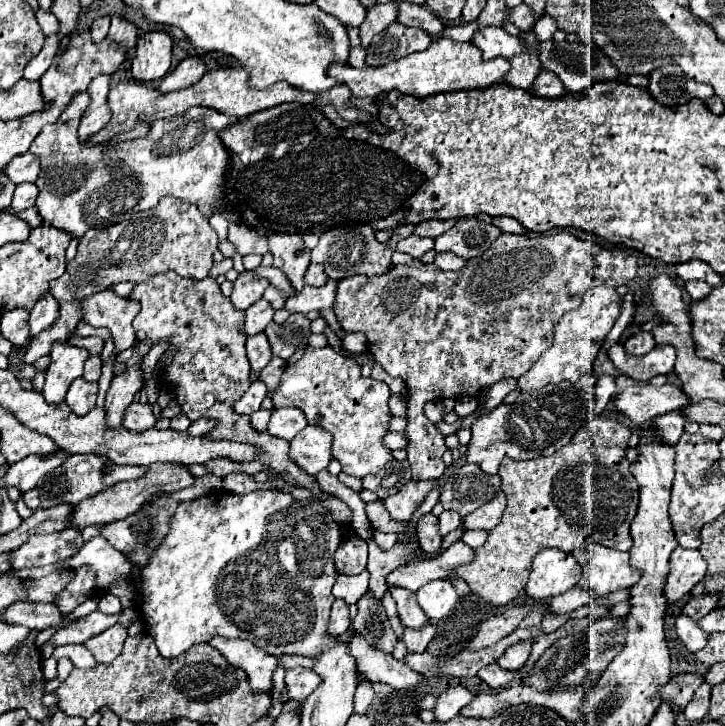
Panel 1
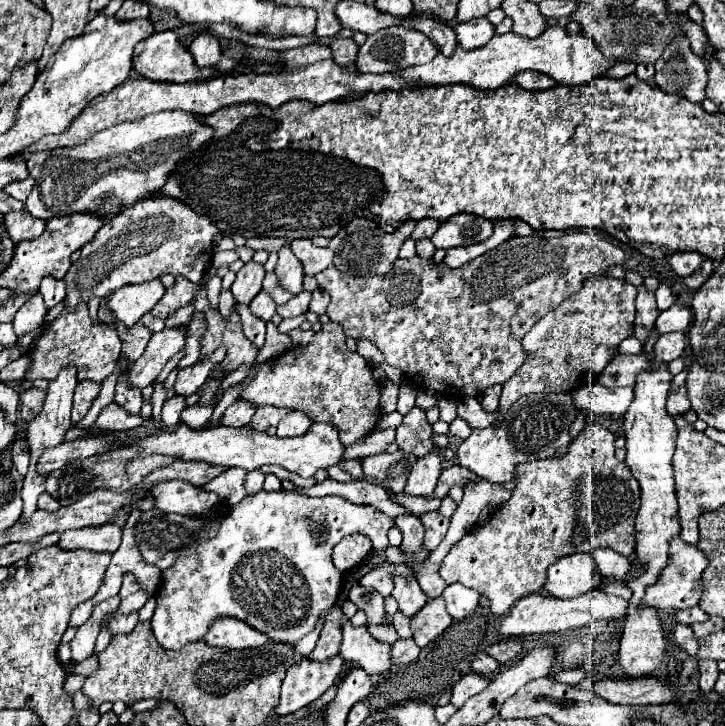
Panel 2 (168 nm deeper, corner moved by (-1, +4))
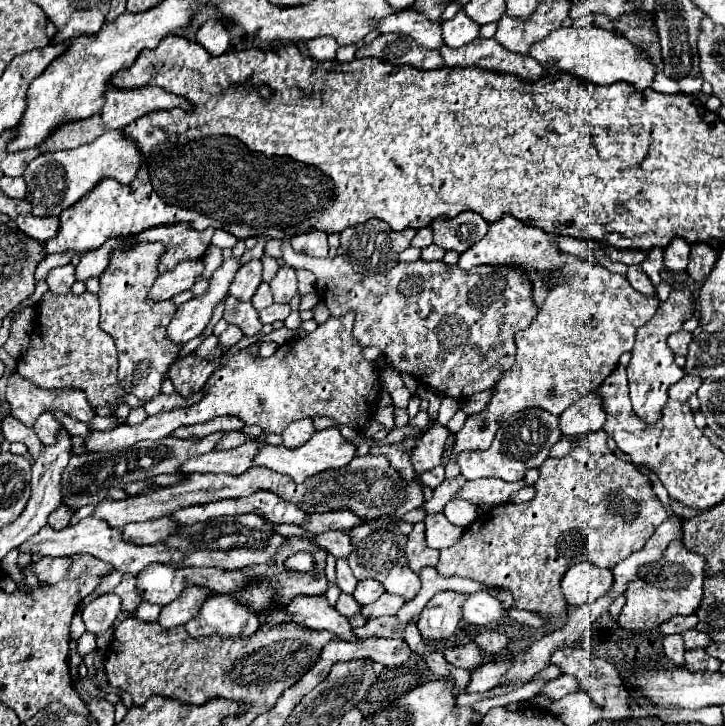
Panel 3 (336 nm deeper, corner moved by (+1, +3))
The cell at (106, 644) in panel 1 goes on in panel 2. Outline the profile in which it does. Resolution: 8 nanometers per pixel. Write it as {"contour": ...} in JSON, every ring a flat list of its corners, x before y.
{"contour":[[138,612,132,614,116,614,116,618,112,618,108,622,108,628,112,630,112,634,124,634,128,630,132,630,138,624]]}

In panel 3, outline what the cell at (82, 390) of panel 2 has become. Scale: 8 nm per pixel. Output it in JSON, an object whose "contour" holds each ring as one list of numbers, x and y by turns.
{"contour":[[14,375,14,377,8,377,8,387,6,387,6,401,10,403,10,409,12,409,12,415,16,419,20,419,24,425,32,427,34,421,38,419,38,415,42,411,52,411,52,409,58,409,58,411,64,411,66,415,70,415,72,419,78,419,82,423,88,423,92,417,94,417,94,409,92,405,86,401,86,393,80,391,80,389,40,389,40,387,34,387,34,383,28,383,24,377,20,375]]}

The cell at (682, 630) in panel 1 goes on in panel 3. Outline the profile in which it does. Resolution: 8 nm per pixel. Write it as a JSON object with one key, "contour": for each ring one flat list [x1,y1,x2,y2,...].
{"contour":[[668,635,668,637,664,637,664,653,666,653,678,667,684,667,686,649,684,649,684,639,682,639,682,635]]}

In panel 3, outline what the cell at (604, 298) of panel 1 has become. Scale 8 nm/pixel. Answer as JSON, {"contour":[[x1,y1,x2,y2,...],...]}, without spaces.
{"contour":[[504,215,500,221,492,223,486,237,474,243,474,247,464,251,458,259,458,265,462,269,470,269,470,267,484,265,484,263,522,267,534,283,534,301,540,307,540,311,528,329,518,331,516,365,510,371,506,371,504,377,492,389,494,397,488,403,488,407,478,415,470,415,462,431,456,433,456,443,452,449,452,463,446,465,446,479,454,479,460,475,460,467,456,463,458,453,468,451,468,449,488,449,494,441,498,427,512,413,526,409,526,407,542,407,550,413,562,413,570,403,598,389,602,381,618,367,620,355,634,347,636,331,650,321,650,317,656,313,660,305,656,297,646,297,638,293,624,275,612,273,594,261,584,261,580,257,558,251,558,247,552,243,548,233,536,227,528,227,520,219,514,219,512,215]]}

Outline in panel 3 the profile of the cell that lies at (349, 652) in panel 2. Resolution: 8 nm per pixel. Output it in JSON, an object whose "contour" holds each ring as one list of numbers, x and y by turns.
{"contour":[[296,597,290,605,288,605,290,613,294,615,294,623,300,623,308,629,316,629,316,631,330,631,332,635,336,635,342,641,360,641,354,639,354,631,348,623,346,617,342,617,334,607,328,605,326,597]]}

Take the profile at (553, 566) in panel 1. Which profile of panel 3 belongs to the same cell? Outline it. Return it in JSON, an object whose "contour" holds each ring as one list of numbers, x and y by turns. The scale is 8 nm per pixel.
{"contour":[[582,561,576,565,570,565,570,569,564,573,560,581,564,599,580,607,584,603,594,603,594,599,606,595,612,587,612,571,600,569,590,561]]}

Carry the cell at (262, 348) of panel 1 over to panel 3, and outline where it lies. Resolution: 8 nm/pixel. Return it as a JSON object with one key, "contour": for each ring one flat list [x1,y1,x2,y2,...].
{"contour":[[228,295,228,297,226,297,224,319,226,319,228,323,238,325,246,337,258,335,258,333,262,331,262,323,260,323,258,313,254,311,252,303,238,301,238,299,236,299,236,297,232,297,232,295]]}

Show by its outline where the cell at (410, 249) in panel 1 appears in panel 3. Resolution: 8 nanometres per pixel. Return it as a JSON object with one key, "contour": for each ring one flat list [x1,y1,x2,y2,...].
{"contour":[[434,243,432,245,428,245,426,249,422,249,422,259,424,261,440,261,442,257,444,257,444,249,440,249,440,247,436,247]]}

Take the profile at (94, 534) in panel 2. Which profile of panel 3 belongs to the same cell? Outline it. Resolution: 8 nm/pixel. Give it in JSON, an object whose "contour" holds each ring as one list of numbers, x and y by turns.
{"contour":[[162,517,146,523,128,523,122,527,122,539,134,543,134,545,154,545,160,543,166,535,174,533,176,521]]}

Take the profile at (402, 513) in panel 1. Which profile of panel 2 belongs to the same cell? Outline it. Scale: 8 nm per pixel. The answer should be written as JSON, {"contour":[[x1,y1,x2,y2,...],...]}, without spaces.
{"contour":[[434,448,424,458,420,458,412,466,412,472,408,476,408,484,404,488,404,494,408,494,408,496,426,496,426,498,434,496,434,488,436,488,440,472,442,472,440,462,442,462,440,460,440,448]]}

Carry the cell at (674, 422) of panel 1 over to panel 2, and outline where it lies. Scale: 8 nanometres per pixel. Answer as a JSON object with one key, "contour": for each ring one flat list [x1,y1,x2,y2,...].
{"contour":[[680,386,678,390,672,390,668,394,668,404,666,404,668,412,672,416,676,414,684,414,690,410,690,398,688,398,688,392,686,392,686,386]]}

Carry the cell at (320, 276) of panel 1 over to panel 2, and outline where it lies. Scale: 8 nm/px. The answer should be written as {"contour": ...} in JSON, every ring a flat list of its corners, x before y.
{"contour":[[308,238,292,240,290,248,296,254,296,258,302,262,304,272,308,276,316,276,320,270,328,268,332,264,332,258,334,258,334,250,330,250,330,248,318,248]]}

